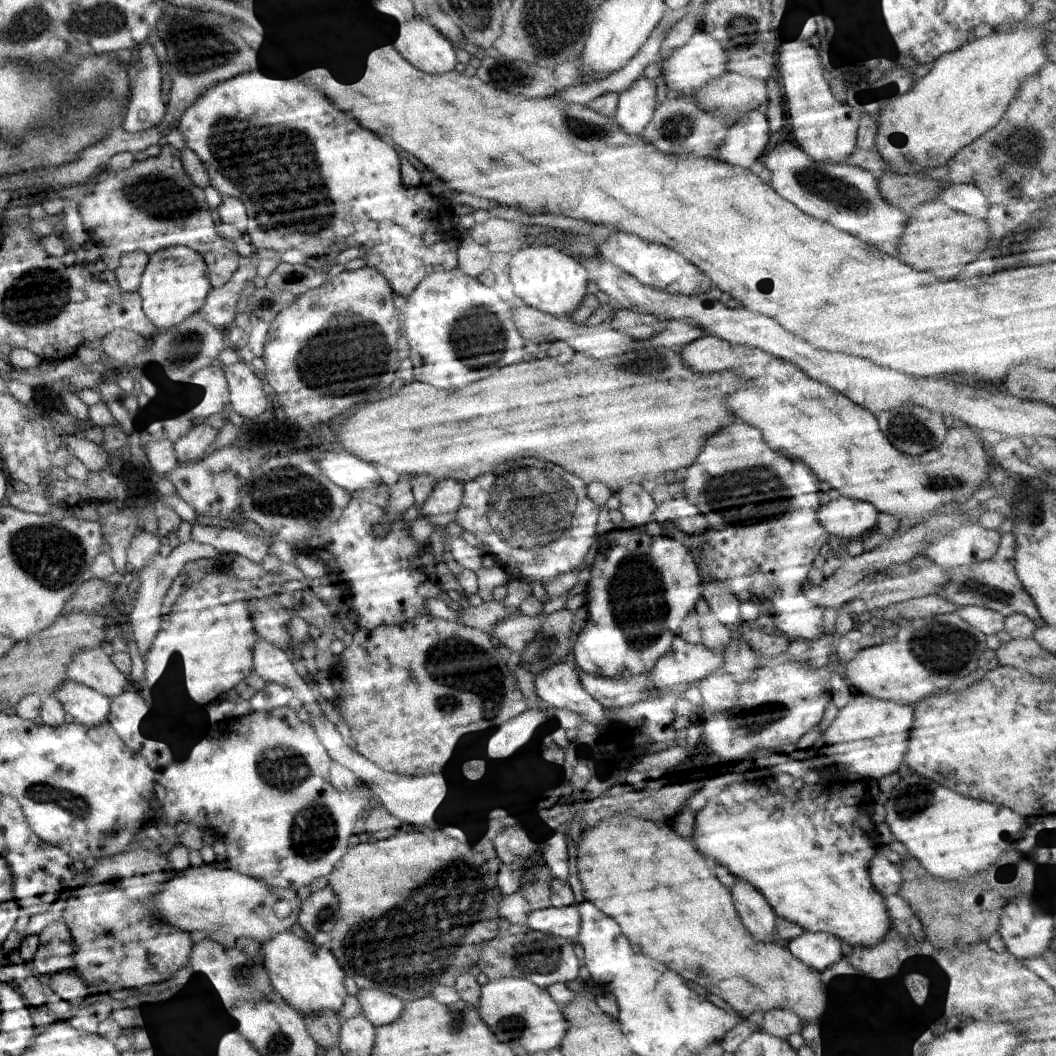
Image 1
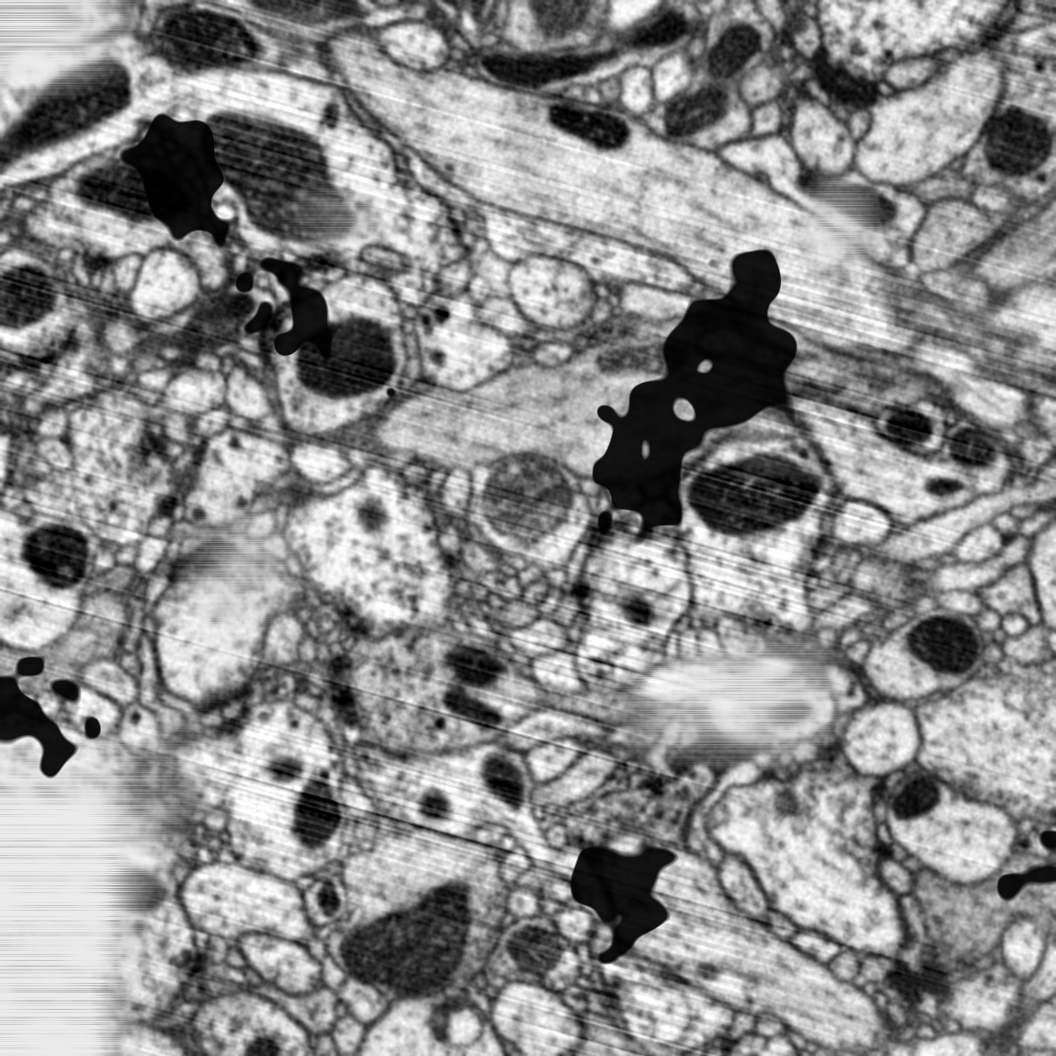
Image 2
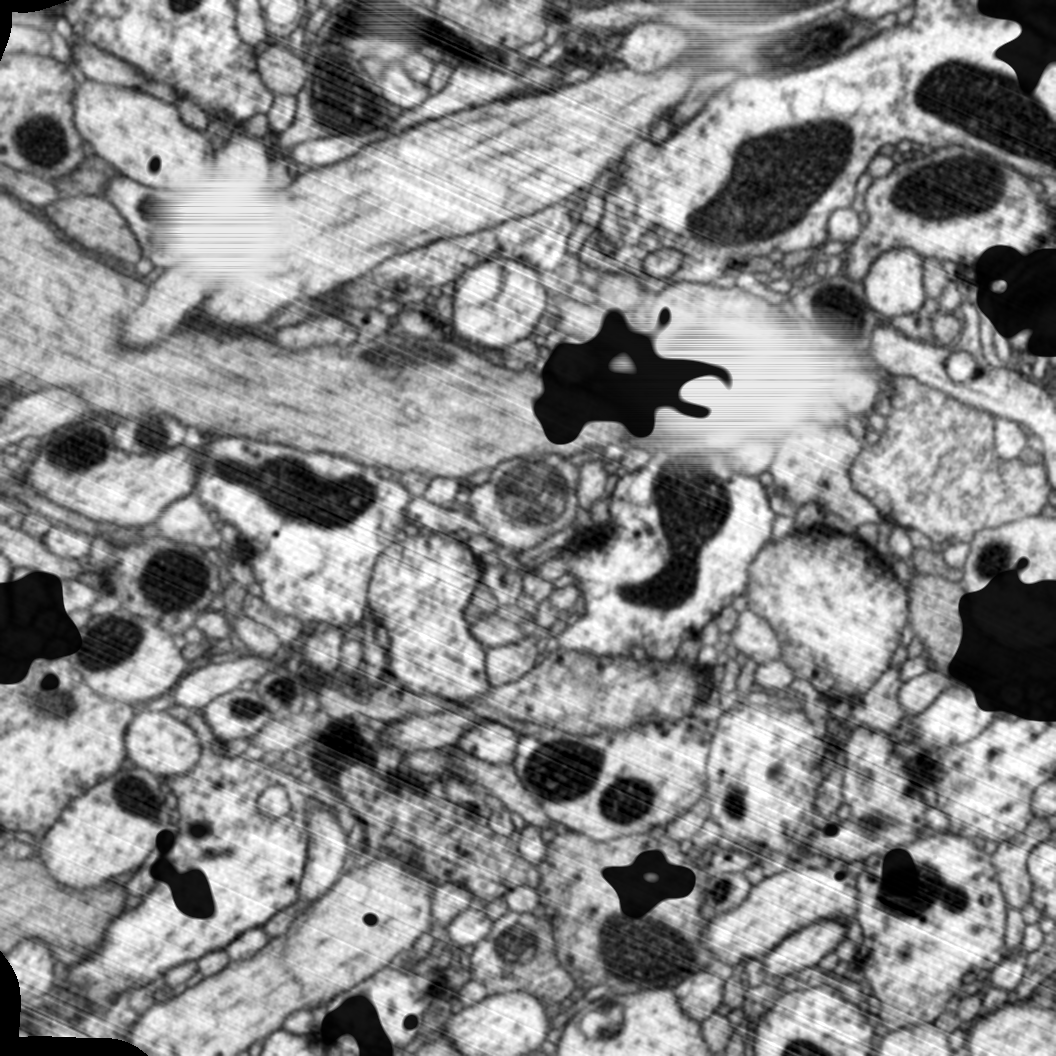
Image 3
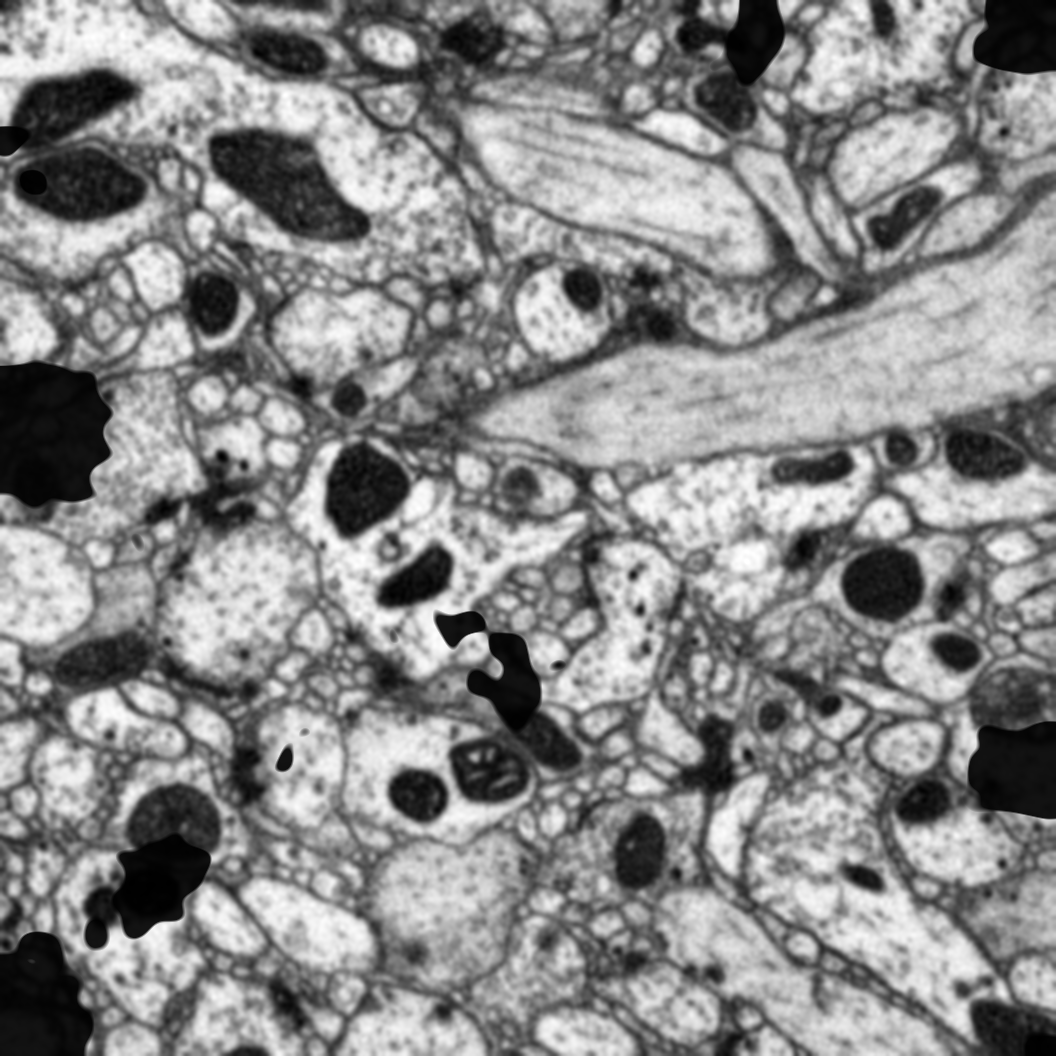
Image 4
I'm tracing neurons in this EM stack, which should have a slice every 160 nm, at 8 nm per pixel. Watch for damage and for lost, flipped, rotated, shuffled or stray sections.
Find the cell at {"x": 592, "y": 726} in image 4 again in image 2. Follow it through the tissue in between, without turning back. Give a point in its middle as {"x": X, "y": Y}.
{"x": 548, "y": 761}

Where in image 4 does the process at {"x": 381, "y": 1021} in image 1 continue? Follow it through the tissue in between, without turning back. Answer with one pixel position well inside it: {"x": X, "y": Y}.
{"x": 346, "y": 992}

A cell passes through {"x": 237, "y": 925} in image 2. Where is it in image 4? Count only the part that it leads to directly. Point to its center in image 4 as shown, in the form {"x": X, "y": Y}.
{"x": 320, "y": 936}

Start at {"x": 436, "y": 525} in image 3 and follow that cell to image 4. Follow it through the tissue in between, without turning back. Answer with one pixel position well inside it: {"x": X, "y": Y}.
{"x": 408, "y": 565}

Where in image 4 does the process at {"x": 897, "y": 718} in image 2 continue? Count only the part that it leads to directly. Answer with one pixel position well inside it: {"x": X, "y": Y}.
{"x": 907, "y": 749}

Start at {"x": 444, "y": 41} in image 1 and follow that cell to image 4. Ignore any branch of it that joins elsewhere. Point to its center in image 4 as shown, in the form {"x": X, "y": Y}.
{"x": 383, "y": 43}

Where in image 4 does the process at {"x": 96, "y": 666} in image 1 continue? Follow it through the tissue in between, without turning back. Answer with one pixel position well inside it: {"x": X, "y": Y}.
{"x": 154, "y": 700}

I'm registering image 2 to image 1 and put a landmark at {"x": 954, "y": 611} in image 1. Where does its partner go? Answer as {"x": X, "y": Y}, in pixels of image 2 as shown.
{"x": 954, "y": 611}

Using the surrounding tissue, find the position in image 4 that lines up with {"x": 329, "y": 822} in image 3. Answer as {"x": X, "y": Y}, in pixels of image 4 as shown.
{"x": 726, "y": 822}

